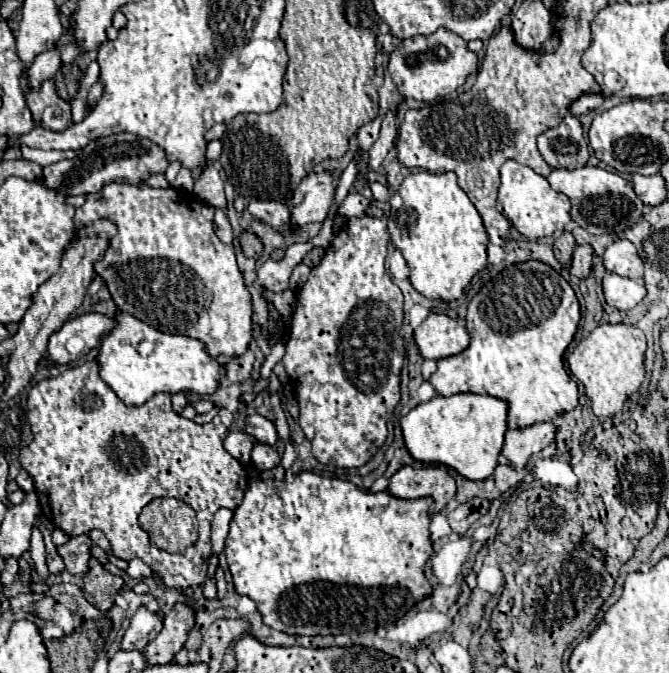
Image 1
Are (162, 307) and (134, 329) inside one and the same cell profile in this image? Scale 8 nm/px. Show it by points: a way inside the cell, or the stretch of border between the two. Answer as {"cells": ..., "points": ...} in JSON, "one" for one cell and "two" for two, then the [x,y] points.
{"cells":"two","points":[[118,309],[129,312],[138,320],[145,322],[148,326],[152,326],[152,328],[156,328],[156,330],[160,330],[160,332],[189,337]]}

